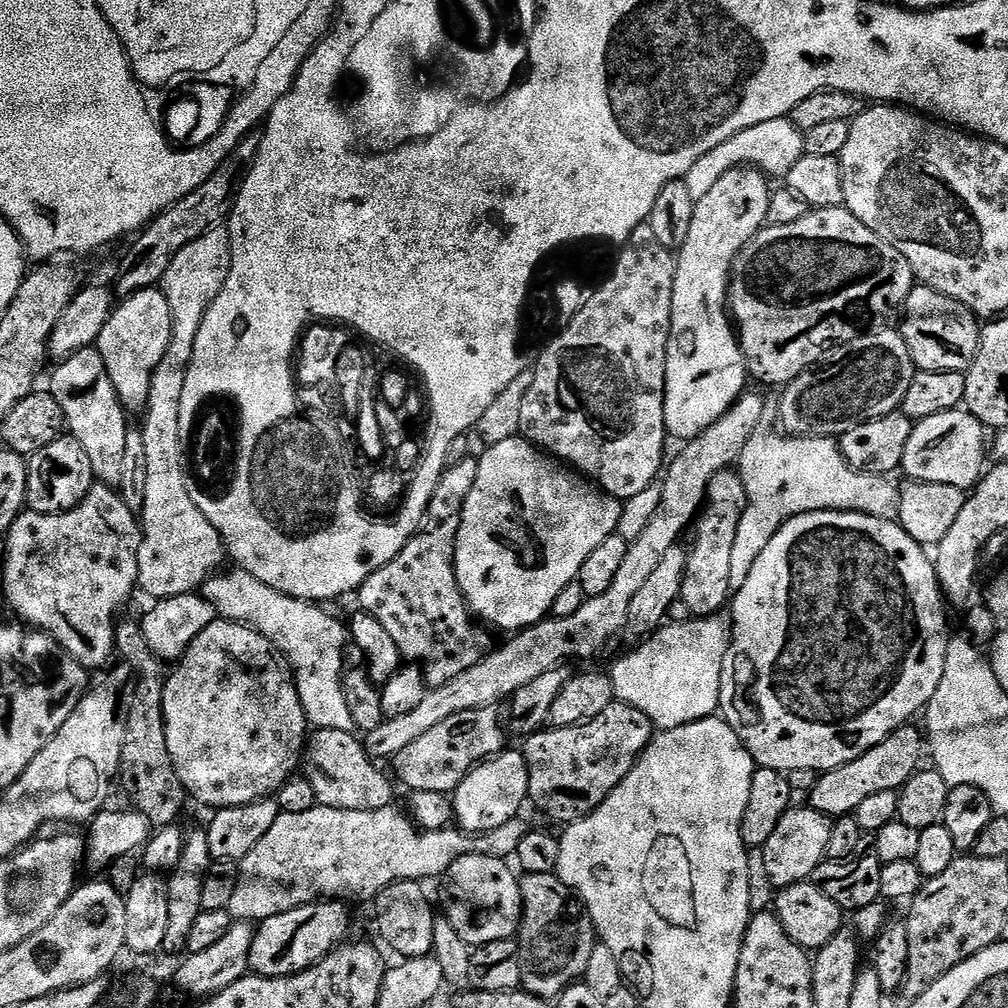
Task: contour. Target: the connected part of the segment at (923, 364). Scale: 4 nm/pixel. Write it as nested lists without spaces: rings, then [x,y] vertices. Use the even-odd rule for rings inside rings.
[[[923,286],[913,287],[902,311],[902,335],[919,371],[967,373],[980,349],[982,324],[975,312],[946,294]]]

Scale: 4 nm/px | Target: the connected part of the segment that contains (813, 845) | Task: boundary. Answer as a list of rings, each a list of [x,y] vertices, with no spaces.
[[[793,806],[780,819],[774,834],[764,843],[764,872],[776,890],[783,890],[811,881],[816,875],[816,869],[825,863],[830,846],[830,836],[833,828],[833,817],[823,816],[811,806]]]

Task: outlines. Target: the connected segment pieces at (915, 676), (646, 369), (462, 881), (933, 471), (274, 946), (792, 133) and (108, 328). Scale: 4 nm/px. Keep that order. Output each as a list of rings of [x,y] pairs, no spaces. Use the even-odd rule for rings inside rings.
[[[811,512],[787,520],[771,538],[766,550],[754,562],[746,582],[731,601],[732,643],[730,645],[730,688],[732,705],[728,708],[728,725],[740,735],[752,759],[762,768],[775,772],[816,772],[823,774],[846,766],[866,755],[892,733],[909,723],[916,711],[927,709],[928,700],[942,682],[948,649],[948,620],[944,617],[942,592],[936,583],[933,561],[920,544],[896,520],[874,518],[865,512]]]
[[[648,222],[639,224],[628,237],[628,245],[617,255],[616,263],[610,275],[605,279],[604,285],[595,289],[589,295],[588,300],[579,305],[572,319],[563,325],[560,336],[548,343],[548,349],[536,361],[534,369],[536,377],[527,385],[528,392],[522,400],[520,432],[523,439],[535,444],[549,456],[554,456],[565,465],[571,466],[575,471],[587,477],[601,492],[621,502],[627,502],[635,496],[642,495],[655,480],[657,483],[662,472],[662,465],[665,463],[664,391],[667,380],[668,339],[672,333],[672,299],[674,298],[676,261],[677,257],[662,246],[661,242],[658,242],[650,224]]]
[[[470,854],[458,858],[450,866],[448,883],[448,909],[446,915],[450,926],[462,934],[470,946],[511,940],[520,931],[520,918],[524,914],[524,903],[520,893],[517,873],[508,869],[503,860],[482,854]]]
[[[953,410],[915,421],[910,438],[906,442],[902,472],[908,475],[907,479],[921,484],[941,484],[942,486],[958,486],[971,490],[980,482],[980,477],[986,471],[984,464],[984,435],[986,429],[977,416],[967,410]]]
[[[317,902],[275,914],[258,924],[256,938],[248,956],[250,968],[257,976],[293,976],[325,960],[335,948],[349,939],[349,905],[344,902]]]
[[[791,119],[762,122],[758,126],[750,126],[738,134],[734,134],[734,138],[730,138],[726,142],[722,142],[722,146],[710,150],[710,154],[703,156],[688,171],[688,175],[683,177],[683,180],[689,187],[690,194],[697,201],[701,200],[706,194],[710,194],[710,186],[714,186],[714,182],[718,182],[718,178],[722,178],[722,174],[726,174],[735,168],[751,166],[759,168],[769,177],[780,176],[780,178],[784,178],[787,177],[790,169],[806,155],[804,142],[805,133],[795,128]]]
[[[159,287],[147,288],[121,299],[113,307],[106,326],[102,326],[102,334],[98,334],[94,347],[102,354],[102,362],[106,362],[106,370],[110,374],[110,382],[114,382],[120,405],[129,413],[140,414],[147,409],[150,378],[154,378],[154,370],[158,362],[162,362],[166,346],[170,346],[171,333],[170,302],[166,302]]]

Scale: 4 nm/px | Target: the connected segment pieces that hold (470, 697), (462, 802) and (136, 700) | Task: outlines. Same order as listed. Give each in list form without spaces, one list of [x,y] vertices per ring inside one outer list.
[[[751,390],[745,391],[732,409],[718,422],[711,424],[701,436],[687,441],[680,452],[680,457],[667,465],[662,476],[664,489],[660,492],[660,501],[656,504],[656,513],[648,520],[648,525],[640,532],[640,537],[631,541],[626,562],[618,570],[618,578],[601,596],[589,596],[577,612],[563,618],[545,618],[538,624],[525,628],[513,635],[505,648],[489,651],[483,660],[462,674],[433,687],[422,700],[422,706],[410,714],[386,718],[378,730],[370,730],[363,737],[365,750],[372,760],[391,761],[410,742],[418,742],[426,730],[434,730],[438,722],[457,716],[463,712],[479,708],[496,708],[500,703],[511,701],[518,690],[530,686],[542,674],[571,665],[571,660],[592,660],[619,632],[628,626],[628,615],[634,598],[650,582],[650,576],[661,571],[668,551],[676,544],[676,539],[687,528],[693,527],[708,498],[710,482],[718,473],[731,469],[746,450],[752,436],[757,435],[760,419],[764,416],[764,400],[755,396]]]
[[[505,750],[499,756],[485,760],[477,768],[466,774],[466,778],[451,797],[455,812],[455,823],[469,834],[498,830],[498,826],[506,826],[506,822],[517,819],[521,815],[520,807],[529,803],[528,795],[528,763],[524,761],[523,751]]]
[[[121,619],[116,626],[116,652],[123,663],[134,666],[138,679],[134,684],[130,718],[126,718],[126,742],[122,742],[120,775],[118,782],[127,794],[134,798],[135,809],[147,816],[147,820],[157,829],[175,825],[184,810],[188,795],[174,769],[170,758],[170,746],[166,740],[166,718],[164,717],[165,665],[150,650],[146,634],[134,619]]]

